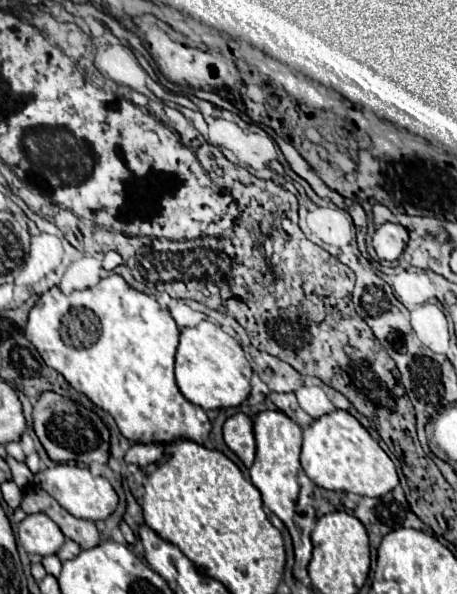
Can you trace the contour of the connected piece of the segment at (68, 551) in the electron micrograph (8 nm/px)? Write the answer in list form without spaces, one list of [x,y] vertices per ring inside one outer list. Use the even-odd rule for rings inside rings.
[[[66,539],[66,543],[64,543],[62,549],[58,551],[58,557],[60,557],[60,561],[68,561],[68,559],[74,559],[78,553],[80,553],[80,547],[78,547],[74,541]]]

